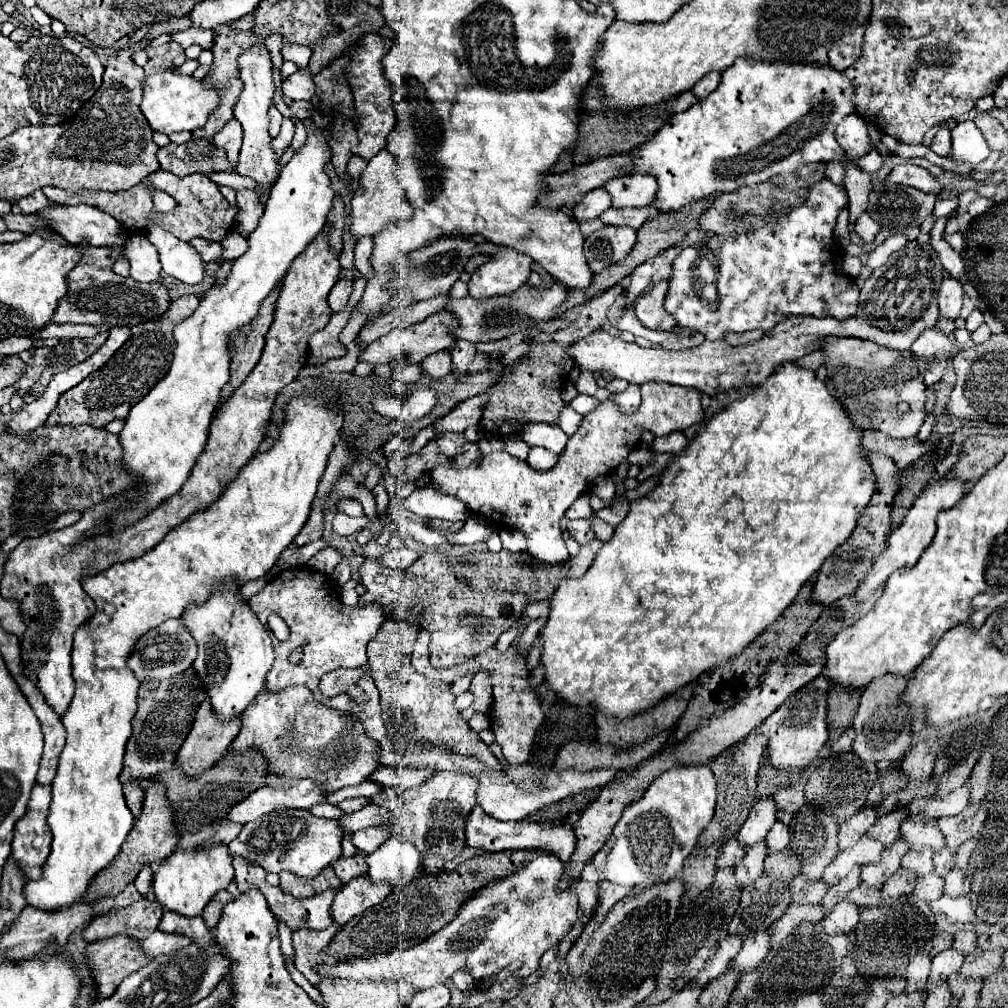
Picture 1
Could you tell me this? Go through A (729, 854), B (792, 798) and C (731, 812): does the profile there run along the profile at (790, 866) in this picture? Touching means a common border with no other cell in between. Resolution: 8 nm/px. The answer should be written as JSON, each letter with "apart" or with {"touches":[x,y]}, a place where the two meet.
{"A":"apart","B":"apart","C":"apart"}

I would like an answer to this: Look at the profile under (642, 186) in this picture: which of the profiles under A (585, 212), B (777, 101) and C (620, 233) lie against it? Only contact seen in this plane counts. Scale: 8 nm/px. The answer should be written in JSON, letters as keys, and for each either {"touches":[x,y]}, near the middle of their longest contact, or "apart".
{"A":{"touches":[609,196]},"B":{"touches":[656,180]},"C":"apart"}

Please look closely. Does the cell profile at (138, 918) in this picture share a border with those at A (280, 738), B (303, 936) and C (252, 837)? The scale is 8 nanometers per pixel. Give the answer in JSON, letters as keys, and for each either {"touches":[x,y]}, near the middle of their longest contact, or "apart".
{"A":"apart","B":"apart","C":"apart"}

